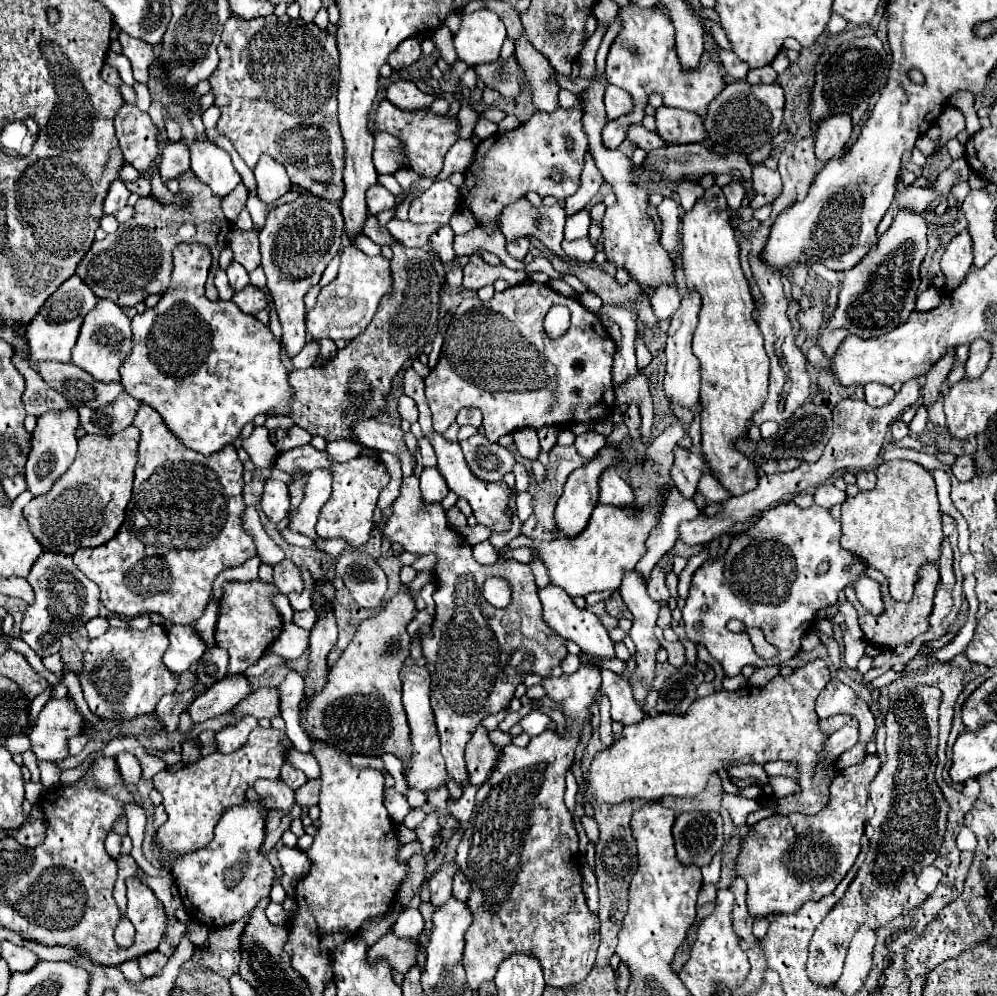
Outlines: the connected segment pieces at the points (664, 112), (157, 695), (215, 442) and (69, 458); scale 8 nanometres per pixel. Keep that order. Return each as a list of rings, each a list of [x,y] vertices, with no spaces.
[[[660,106],[656,110],[656,128],[668,144],[704,142],[708,138],[708,132],[704,130],[704,122],[700,116],[668,106]]]
[[[152,624],[144,632],[132,628],[108,628],[100,638],[90,640],[90,646],[82,656],[82,672],[78,674],[90,710],[100,718],[114,718],[116,722],[152,714],[160,698],[174,692],[178,684],[178,678],[162,664],[166,648],[168,634],[160,624]]]
[[[182,242],[182,244],[178,244],[178,246],[174,248],[172,256],[174,256],[174,270],[172,270],[170,288],[162,294],[160,302],[158,302],[154,308],[146,310],[146,312],[142,312],[142,314],[136,314],[136,316],[132,318],[132,334],[134,334],[134,336],[132,336],[132,354],[130,354],[130,358],[126,358],[124,368],[120,368],[122,386],[124,386],[124,390],[126,390],[132,398],[136,398],[136,400],[140,400],[140,402],[146,402],[150,408],[154,408],[154,410],[162,416],[162,420],[164,420],[164,424],[168,426],[168,430],[170,430],[186,448],[190,448],[190,450],[194,450],[194,452],[200,452],[200,454],[214,454],[214,452],[222,450],[224,446],[232,444],[232,442],[240,436],[242,428],[244,428],[248,422],[254,420],[254,416],[266,414],[266,412],[272,412],[272,410],[276,410],[276,414],[280,414],[280,416],[282,416],[282,414],[288,414],[288,406],[286,406],[286,404],[288,404],[288,400],[292,400],[292,388],[288,386],[288,370],[286,370],[284,364],[280,362],[280,342],[274,340],[270,328],[264,326],[262,322],[258,322],[256,316],[242,312],[232,300],[216,300],[216,302],[210,302],[210,300],[204,296],[204,284],[206,284],[206,276],[208,276],[210,264],[212,264],[210,248],[204,246],[204,244],[186,244],[186,242]]]
[[[76,408],[70,410],[52,410],[38,418],[38,424],[32,432],[32,450],[28,454],[26,462],[26,484],[32,496],[44,496],[48,490],[52,490],[54,482],[68,470],[68,466],[74,462],[76,456],[76,424],[78,424],[78,412]]]

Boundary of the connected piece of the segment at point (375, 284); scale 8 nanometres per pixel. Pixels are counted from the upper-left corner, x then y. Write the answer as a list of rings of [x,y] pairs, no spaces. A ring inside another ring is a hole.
[[[346,246],[340,256],[340,270],[336,280],[324,286],[318,294],[318,302],[314,308],[306,312],[306,328],[316,338],[344,338],[350,342],[356,338],[376,314],[378,302],[382,296],[390,292],[390,262],[384,256],[366,256],[356,246]]]

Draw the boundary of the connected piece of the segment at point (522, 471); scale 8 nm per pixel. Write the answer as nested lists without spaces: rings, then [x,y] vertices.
[[[516,463],[514,465],[514,476],[516,476],[516,485],[515,488],[518,492],[526,492],[528,491],[529,486],[529,473],[524,466],[520,463]]]

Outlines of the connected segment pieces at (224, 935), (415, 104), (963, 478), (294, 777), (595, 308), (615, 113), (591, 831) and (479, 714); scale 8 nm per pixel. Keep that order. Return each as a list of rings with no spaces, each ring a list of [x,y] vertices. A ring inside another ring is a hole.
[[[250,912],[244,914],[240,920],[224,926],[210,930],[210,950],[200,952],[194,950],[192,960],[184,962],[184,970],[192,972],[194,968],[210,968],[218,974],[222,974],[226,980],[234,974],[238,974],[238,964],[240,964],[240,936],[244,928],[250,922]]]
[[[398,78],[398,80],[394,80],[394,82],[388,84],[386,98],[394,106],[398,106],[402,110],[418,110],[418,108],[430,106],[436,100],[436,96],[420,92],[412,82],[408,82],[404,78]]]
[[[960,456],[954,466],[952,466],[952,474],[960,480],[960,482],[968,482],[976,476],[978,468],[976,468],[976,460],[972,456]]]
[[[290,764],[284,766],[280,778],[282,778],[292,790],[296,790],[296,788],[300,788],[300,786],[304,786],[304,784],[308,782],[308,778],[304,776],[304,772],[298,770],[298,768],[294,768],[294,766],[290,766]]]
[[[586,291],[580,294],[579,298],[583,306],[588,308],[591,312],[598,314],[601,306],[603,305],[602,300],[596,296],[596,294]]]
[[[608,84],[606,94],[604,94],[604,104],[606,104],[606,116],[608,120],[616,120],[618,116],[628,116],[632,112],[632,98],[626,90]]]
[[[582,816],[582,826],[584,826],[586,836],[590,838],[590,842],[596,844],[598,842],[598,824],[596,824],[596,820],[590,818],[590,816]]]
[[[410,476],[404,478],[400,496],[392,504],[392,516],[384,524],[384,536],[390,542],[402,544],[404,550],[416,552],[416,554],[436,554],[438,564],[434,566],[434,572],[438,576],[438,590],[434,592],[434,602],[436,602],[436,616],[432,624],[432,634],[422,636],[422,652],[426,658],[426,668],[432,678],[432,708],[436,716],[436,726],[438,726],[438,736],[442,744],[442,756],[446,760],[446,772],[450,780],[458,782],[464,786],[468,782],[468,772],[464,766],[464,746],[472,738],[476,726],[490,714],[496,714],[504,708],[510,706],[510,700],[514,696],[514,690],[518,684],[522,684],[526,674],[540,674],[540,676],[550,676],[550,670],[558,666],[568,650],[566,650],[566,640],[554,634],[542,620],[540,614],[540,598],[538,598],[538,588],[534,584],[534,574],[528,564],[520,564],[514,560],[498,560],[490,566],[478,564],[472,556],[472,548],[466,544],[464,536],[454,532],[448,526],[446,514],[440,504],[430,506],[424,510],[420,504],[420,488],[418,488],[418,478]],[[488,578],[504,578],[512,590],[512,602],[500,610],[494,608],[492,604],[486,602],[482,596],[482,586]]]

